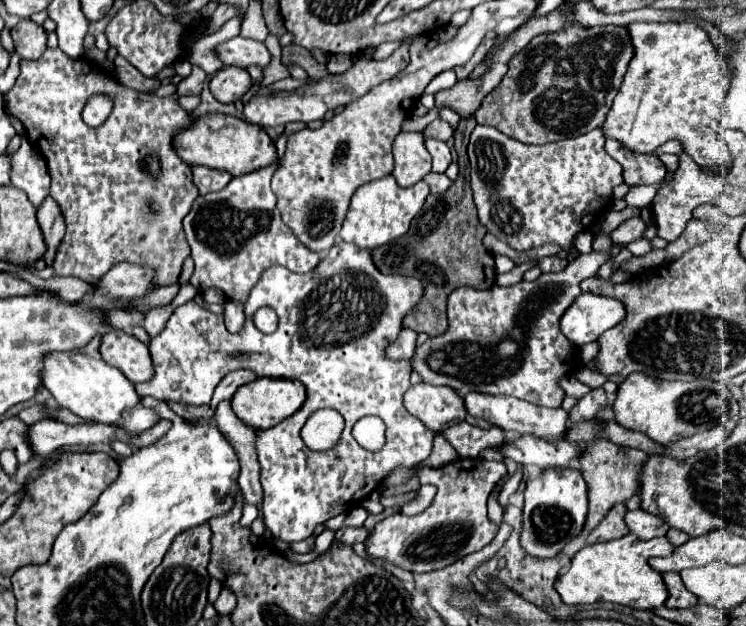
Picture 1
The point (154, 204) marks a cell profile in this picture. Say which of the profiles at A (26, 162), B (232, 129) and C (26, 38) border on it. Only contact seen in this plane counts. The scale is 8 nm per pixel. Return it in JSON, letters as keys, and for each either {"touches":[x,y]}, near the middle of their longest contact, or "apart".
{"A":{"touches":[45,163]},"B":{"touches":[175,149]},"C":{"touches":[36,58]}}

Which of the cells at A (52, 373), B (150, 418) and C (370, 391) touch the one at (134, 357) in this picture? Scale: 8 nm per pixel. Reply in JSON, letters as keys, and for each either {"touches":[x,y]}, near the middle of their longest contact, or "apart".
{"A":{"touches":[119,370]},"B":"apart","C":{"touches":[153,367]}}

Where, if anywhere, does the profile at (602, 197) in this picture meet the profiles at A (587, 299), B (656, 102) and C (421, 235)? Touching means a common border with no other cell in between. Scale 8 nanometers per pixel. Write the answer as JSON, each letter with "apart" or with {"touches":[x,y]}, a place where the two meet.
{"A":"apart","B":{"touches":[604,131]},"C":{"touches":[470,182]}}

